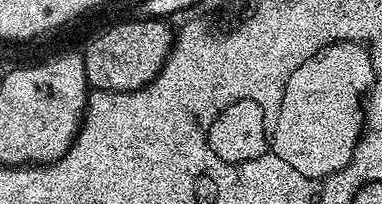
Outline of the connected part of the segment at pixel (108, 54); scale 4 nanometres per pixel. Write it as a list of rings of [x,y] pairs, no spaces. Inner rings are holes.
[[[137,16],[134,22],[121,22],[105,30],[83,50],[87,80],[93,90],[131,92],[146,86],[163,68],[173,47],[174,27],[159,18]]]

